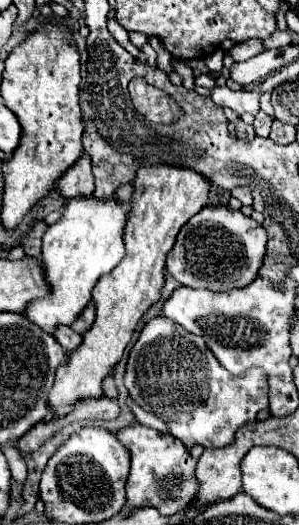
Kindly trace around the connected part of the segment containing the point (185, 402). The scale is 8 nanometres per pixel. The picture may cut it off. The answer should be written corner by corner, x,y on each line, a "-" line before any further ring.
156,316
140,332
138,342
130,350
124,386
130,392
130,398
144,410
156,414
170,426
170,434
176,436
184,446
202,444
204,448
228,446
234,440
234,432
250,420
256,420
256,414
268,408
268,380
264,370
250,368
240,378
232,378
206,348
204,340
196,334
186,332
182,326
170,318

